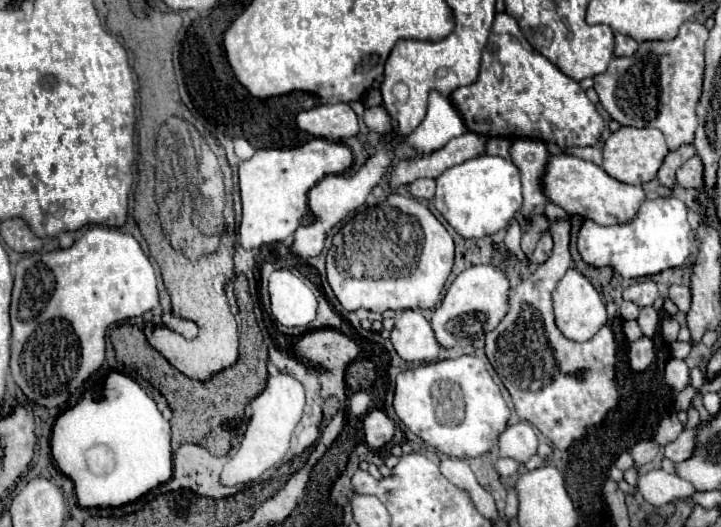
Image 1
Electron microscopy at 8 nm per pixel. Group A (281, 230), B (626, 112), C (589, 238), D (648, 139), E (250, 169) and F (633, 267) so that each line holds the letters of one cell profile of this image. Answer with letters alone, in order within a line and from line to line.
A E
B
C F
D

